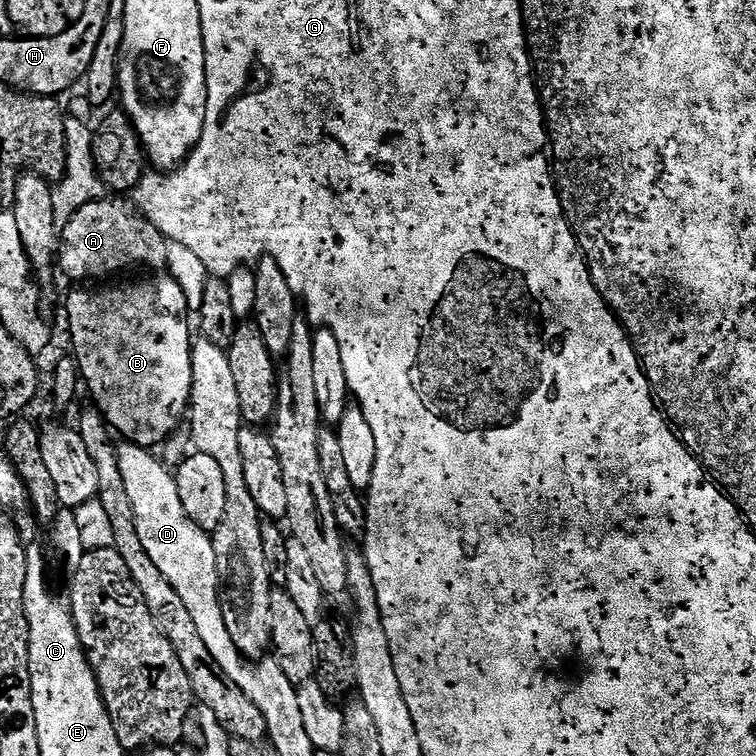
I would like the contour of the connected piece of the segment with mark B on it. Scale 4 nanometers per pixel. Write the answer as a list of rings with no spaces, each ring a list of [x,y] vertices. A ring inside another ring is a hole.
[[[162,276],[142,282],[132,282],[114,288],[102,290],[76,290],[66,302],[66,314],[70,336],[74,346],[74,359],[77,363],[81,379],[86,384],[94,398],[93,403],[104,413],[104,418],[109,425],[117,432],[121,432],[124,438],[140,447],[154,448],[154,445],[164,441],[178,426],[183,414],[187,413],[191,403],[192,395],[192,334],[190,334],[190,322],[188,320],[188,298],[181,284],[168,277]]]

